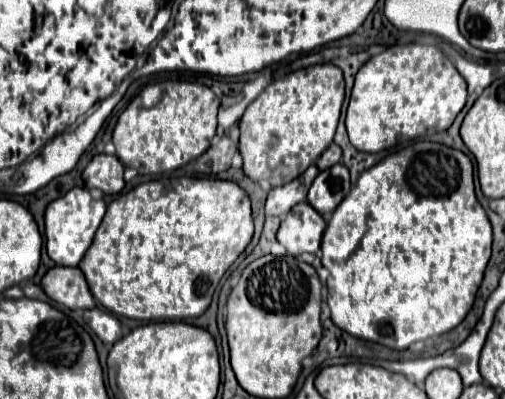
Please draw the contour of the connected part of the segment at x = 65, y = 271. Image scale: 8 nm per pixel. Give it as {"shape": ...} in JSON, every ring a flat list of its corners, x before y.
{"shape":[[57,265,49,269,43,277,43,289,53,301,69,309,91,309,97,305,79,267]]}

